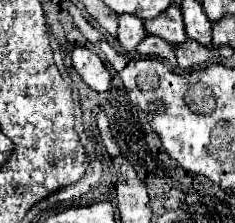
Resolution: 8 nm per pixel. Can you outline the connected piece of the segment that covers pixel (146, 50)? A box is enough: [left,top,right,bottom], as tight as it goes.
[136,35,178,67]

